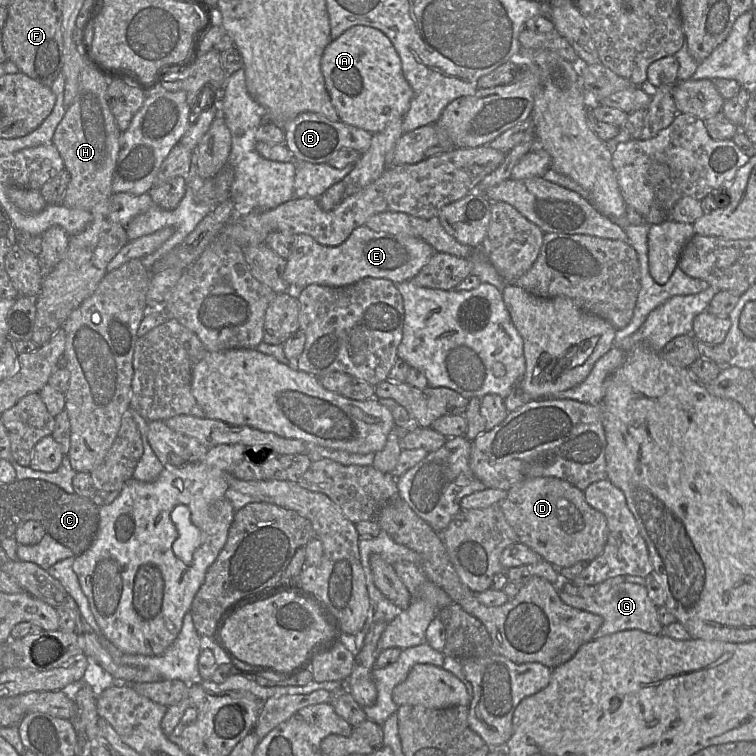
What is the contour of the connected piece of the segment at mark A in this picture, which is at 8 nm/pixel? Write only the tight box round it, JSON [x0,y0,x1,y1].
[321,26,413,134]

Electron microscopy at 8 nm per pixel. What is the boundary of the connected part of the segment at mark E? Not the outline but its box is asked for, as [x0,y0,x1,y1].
[283,226,435,293]

